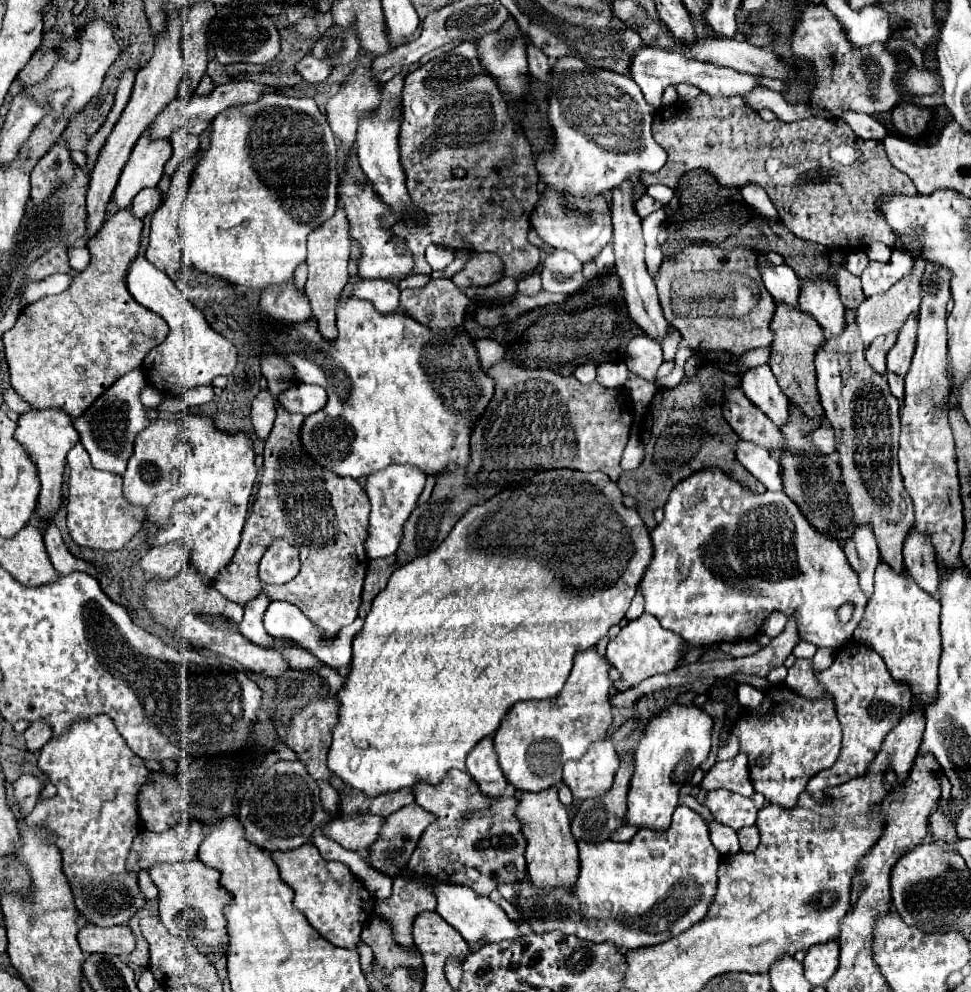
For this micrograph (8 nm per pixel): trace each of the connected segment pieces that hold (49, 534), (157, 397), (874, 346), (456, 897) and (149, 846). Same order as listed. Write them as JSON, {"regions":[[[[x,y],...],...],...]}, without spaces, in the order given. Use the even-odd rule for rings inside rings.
{"regions":[[[[50,519],[42,525],[42,535],[44,535],[44,545],[46,545],[46,551],[48,551],[48,555],[50,555],[50,561],[52,561],[54,569],[56,569],[60,575],[70,573],[70,571],[86,571],[86,573],[98,577],[98,571],[96,571],[90,563],[86,563],[86,561],[74,557],[74,555],[66,549],[64,539],[62,539],[58,527],[56,527]]],[[[146,385],[144,389],[142,389],[142,403],[150,409],[150,407],[158,407],[160,403],[162,403],[162,399],[164,399],[164,395],[160,393],[160,391],[156,391],[152,385]]],[[[890,333],[890,335],[884,335],[884,337],[878,337],[870,343],[870,347],[866,349],[866,359],[868,363],[878,371],[878,373],[886,373],[886,353],[890,351],[890,347],[894,345],[896,341],[896,335]]],[[[402,867],[398,877],[402,877],[406,883],[418,881],[424,889],[430,889],[434,893],[434,897],[438,899],[436,911],[466,939],[466,943],[472,947],[472,951],[476,951],[480,947],[480,939],[486,939],[488,943],[494,943],[494,941],[502,941],[502,939],[514,939],[514,937],[520,935],[518,925],[506,917],[506,913],[502,911],[500,905],[492,903],[488,897],[482,897],[482,895],[474,893],[474,889],[470,889],[466,885],[440,881],[434,875],[418,875],[408,867]]],[[[178,823],[166,833],[138,833],[132,841],[126,869],[138,873],[154,861],[182,861],[182,841],[188,837],[188,823]]]]}

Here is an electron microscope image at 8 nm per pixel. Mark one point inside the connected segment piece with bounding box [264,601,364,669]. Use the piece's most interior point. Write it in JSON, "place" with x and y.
{"place":[282,620]}

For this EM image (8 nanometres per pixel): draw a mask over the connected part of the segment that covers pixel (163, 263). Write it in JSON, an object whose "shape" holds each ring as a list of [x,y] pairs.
{"shape":[[[194,155],[190,161],[182,161],[178,171],[174,173],[172,187],[168,191],[168,199],[152,217],[150,245],[146,249],[146,259],[154,267],[164,271],[172,281],[178,281],[180,269],[182,269],[182,247],[180,247],[180,237],[178,237],[178,217],[180,217],[180,209],[182,209],[182,197],[186,197],[186,177],[190,177],[190,169],[194,169],[194,161],[198,161],[198,155]]]}

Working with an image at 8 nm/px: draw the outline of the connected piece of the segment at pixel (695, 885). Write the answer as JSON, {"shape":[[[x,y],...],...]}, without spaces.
{"shape":[[[680,805],[674,811],[672,825],[666,833],[638,831],[626,843],[578,841],[578,853],[580,853],[580,873],[574,887],[550,889],[550,887],[538,887],[532,881],[516,881],[518,897],[514,907],[522,915],[522,921],[526,921],[536,935],[542,935],[546,931],[562,931],[566,935],[576,935],[592,943],[612,941],[620,949],[624,947],[634,949],[668,941],[686,931],[696,921],[700,921],[706,915],[710,901],[714,899],[714,889],[718,881],[716,869],[722,861],[720,853],[710,843],[704,819],[696,811],[684,805]]]}

